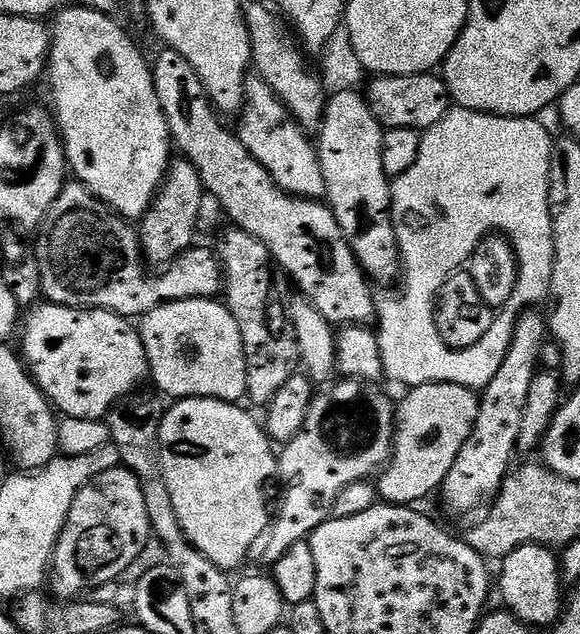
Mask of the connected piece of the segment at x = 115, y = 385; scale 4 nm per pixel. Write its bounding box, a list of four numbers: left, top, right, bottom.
[23,302,150,420]

